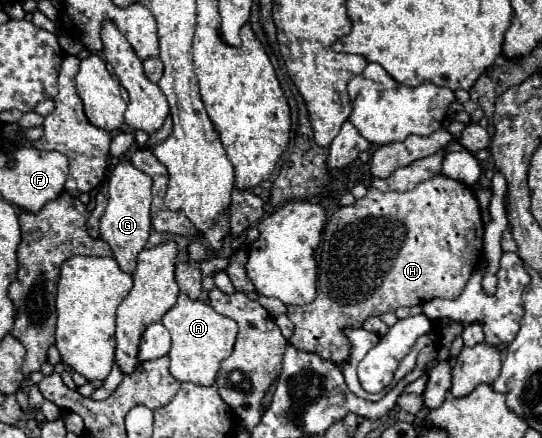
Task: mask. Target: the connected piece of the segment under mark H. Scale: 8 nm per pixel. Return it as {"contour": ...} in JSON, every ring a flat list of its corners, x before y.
{"contour":[[434,176,430,180,424,180,420,182,416,188,412,190,406,190,406,192,380,192,376,188,368,188,368,194,360,200,360,202,354,204,354,206,342,206,338,208,328,224,326,224,326,230,324,230,324,236,322,236,322,246,320,246,320,266,318,266,318,296,314,302,310,304,304,304,304,306,288,306,288,312,286,316,292,320,294,324,294,334,290,338,290,344,296,346,298,350,304,350,304,352,314,352,318,356,322,356,324,360,330,360,334,364,342,364,348,356,350,356,350,342,346,340,344,336,344,328,360,328,362,322,368,318,368,316,382,316,386,312,396,312,396,308,400,306,414,306,414,304,424,304,428,300,434,300,434,298,448,298,448,300,456,300,460,296,460,292,464,290,468,278,472,276,472,272,476,270,478,262,482,260,482,236,484,236,484,222,482,222,482,214,480,214,480,208,478,208,478,200,474,198,474,192,464,186,462,182,458,180,450,180,448,176]]}

